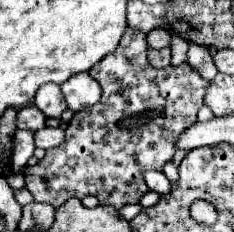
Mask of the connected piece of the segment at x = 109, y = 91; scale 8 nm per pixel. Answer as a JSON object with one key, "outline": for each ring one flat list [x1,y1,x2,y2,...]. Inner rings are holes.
{"outline":[[127,28,115,52,107,54,99,64,95,64,95,68,91,68,91,76,103,88,101,100,91,108,75,112,67,122,65,142,57,148,47,150,45,158,39,164,25,168,25,188,37,202,47,202,57,208,71,196,85,198,87,194,93,194,101,204,113,208,137,204,139,198,149,192,141,170,163,170,163,166,173,160,173,154,179,150,175,148,175,136,181,136,181,132,195,124,197,112,205,104,203,96,211,84,189,62,161,70,153,68,147,60,145,34,133,28]]}

